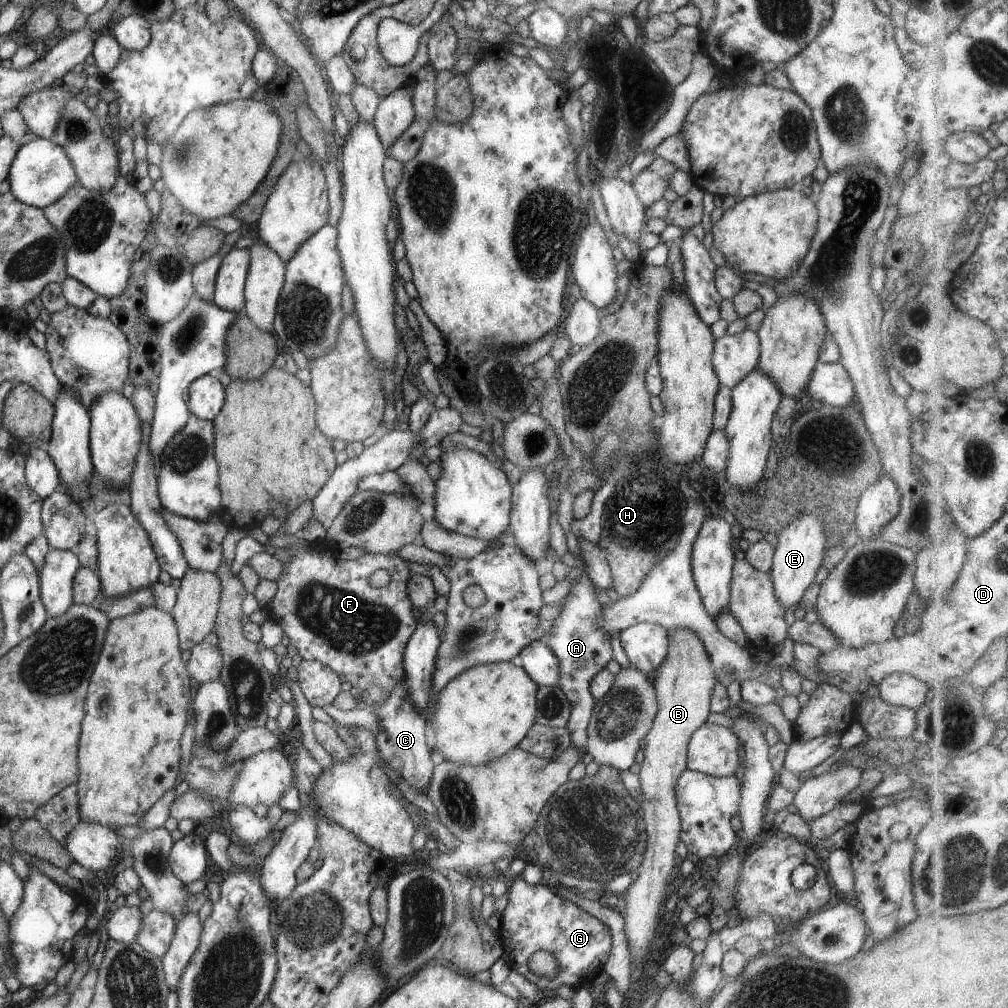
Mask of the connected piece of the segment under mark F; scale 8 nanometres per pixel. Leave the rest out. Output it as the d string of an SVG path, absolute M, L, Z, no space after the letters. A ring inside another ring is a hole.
M309 544L305 550L290 550L291 559L282 564L279 578L275 582L277 591L266 605L269 620L281 627L282 633L289 638L291 646L297 650L302 660L327 665L340 678L340 682L349 682L351 687L358 688L357 697L366 709L373 709L388 697L388 693L400 684L404 676L402 654L416 627L411 613L412 604L406 592L413 574L405 561L396 554L363 553L355 560L341 561L322 554ZM379 568L387 570L389 582L380 588L371 587L367 577Z

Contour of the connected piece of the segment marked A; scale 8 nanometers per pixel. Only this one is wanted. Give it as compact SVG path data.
M582 576L577 584L571 585L561 611L552 620L549 631L543 638L558 660L558 687L567 697L570 708L565 727L569 731L569 746L575 747L579 752L579 762L586 761L587 758L584 747L587 740L586 728L596 703L588 689L589 680L613 658L609 641L611 636L602 630L600 624L601 602L595 599L595 590L589 583L589 578Z

